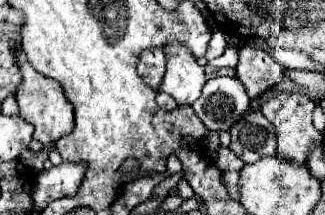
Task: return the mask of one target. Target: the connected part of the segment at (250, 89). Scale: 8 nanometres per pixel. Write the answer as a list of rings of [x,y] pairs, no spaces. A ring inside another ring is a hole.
[[[242,47],[238,55],[240,63],[236,67],[236,77],[244,85],[250,99],[260,97],[262,93],[266,93],[282,81],[284,67],[266,51]]]

